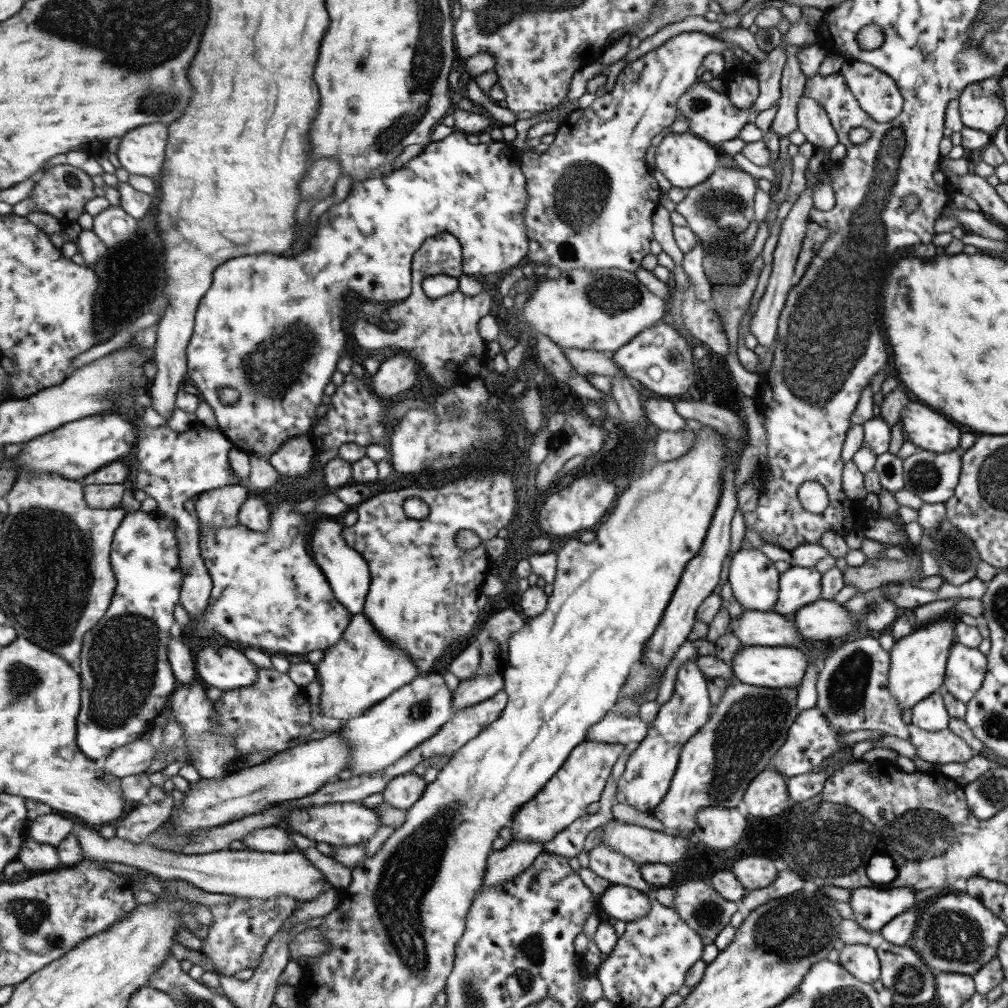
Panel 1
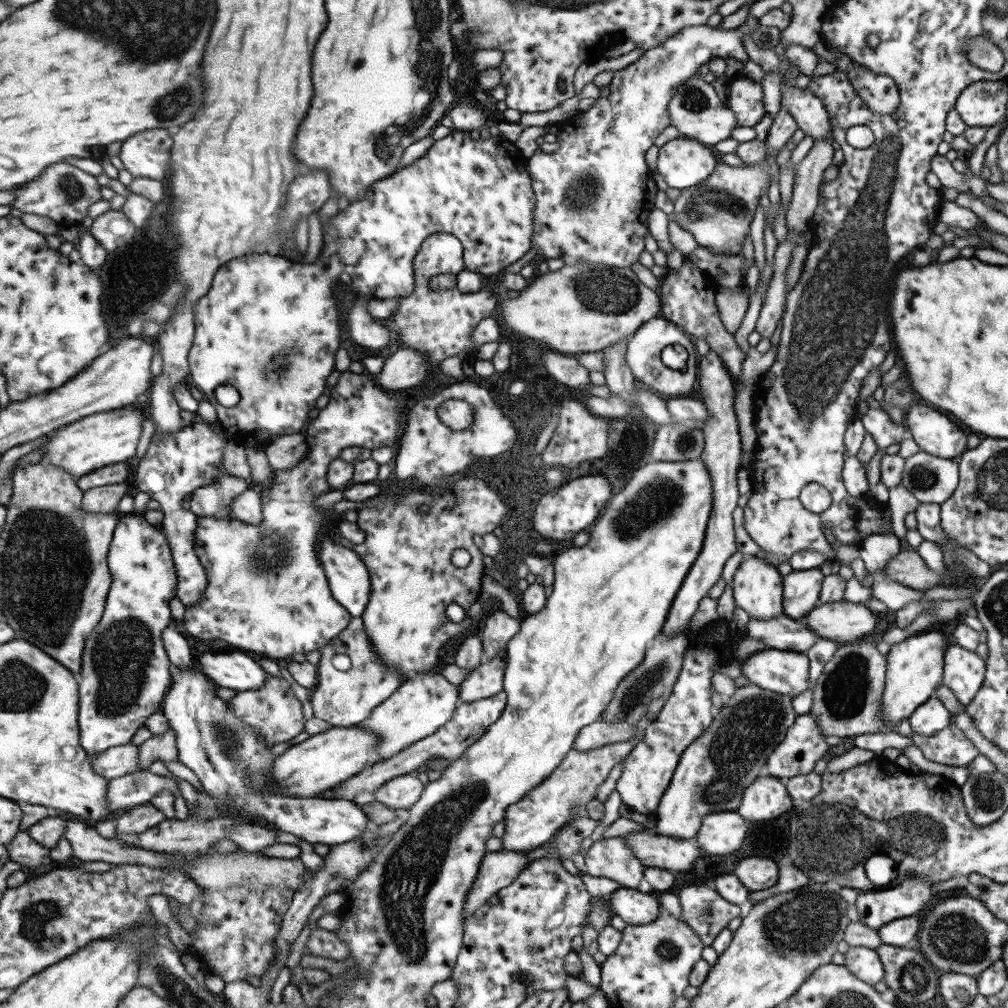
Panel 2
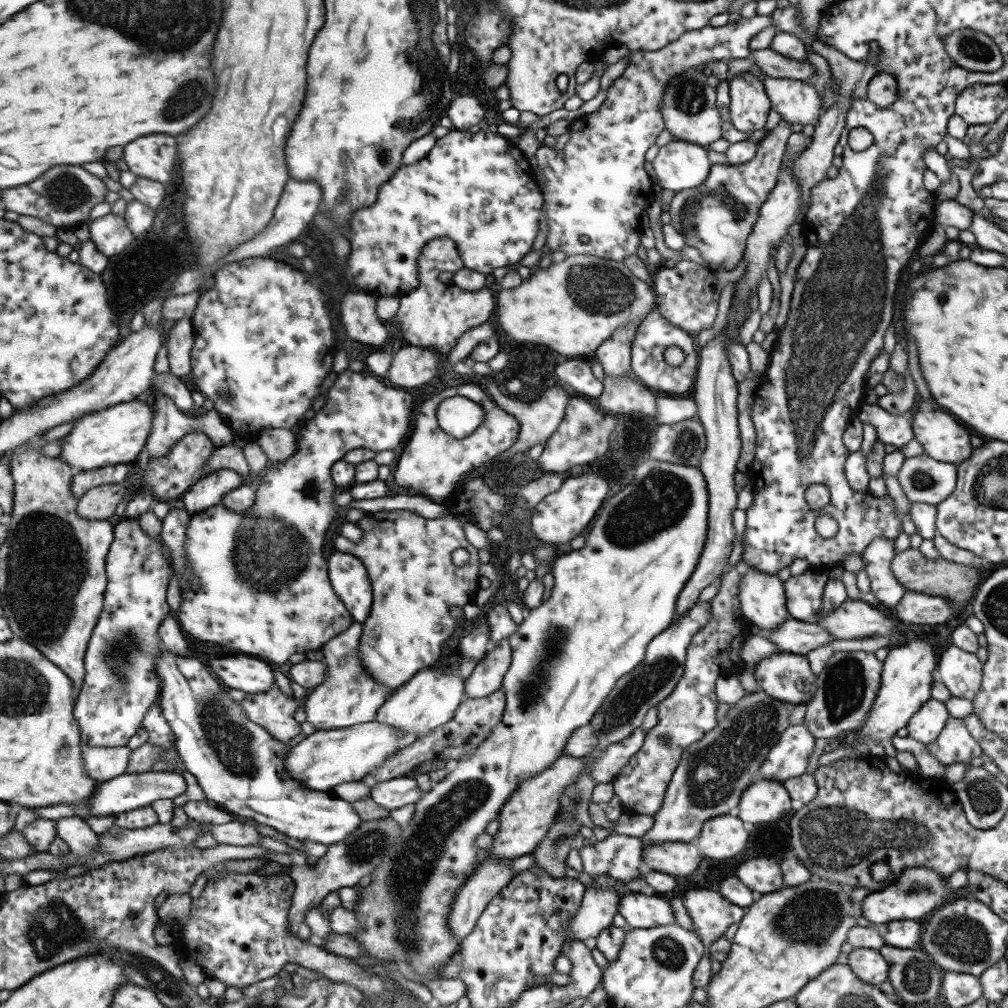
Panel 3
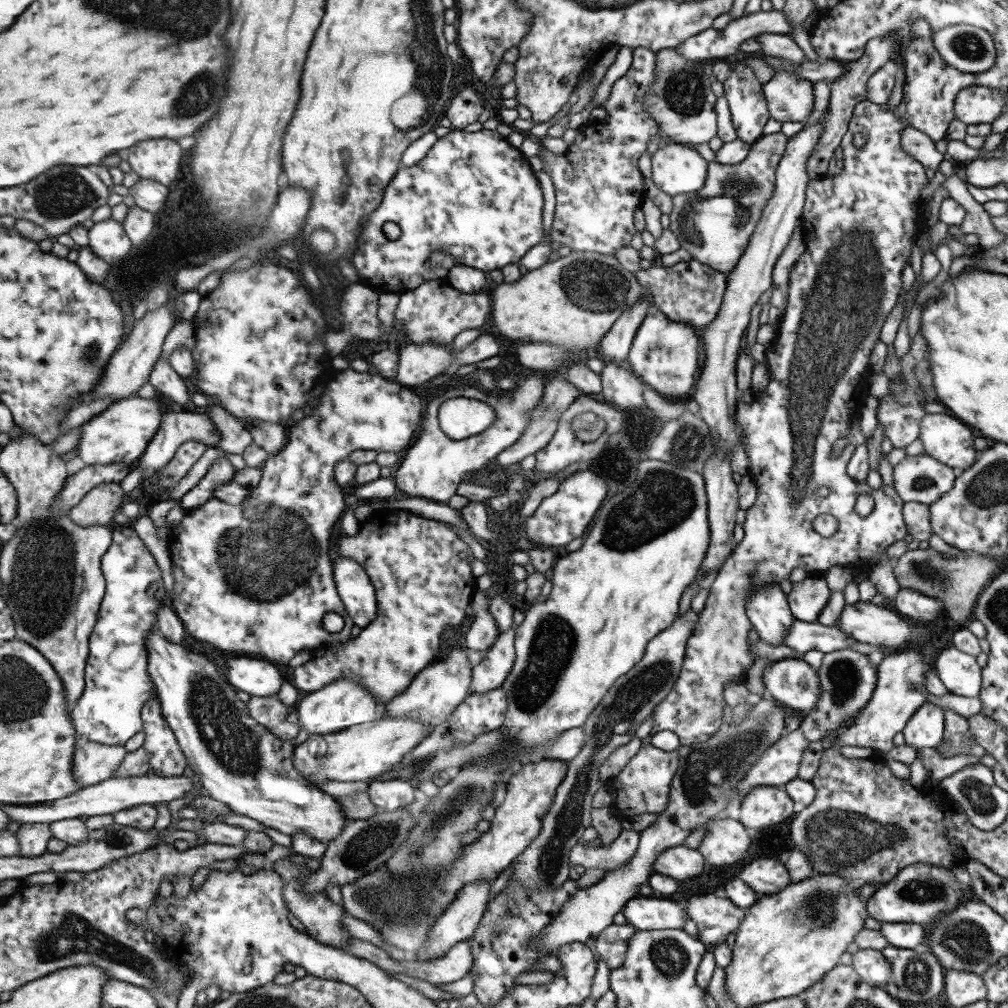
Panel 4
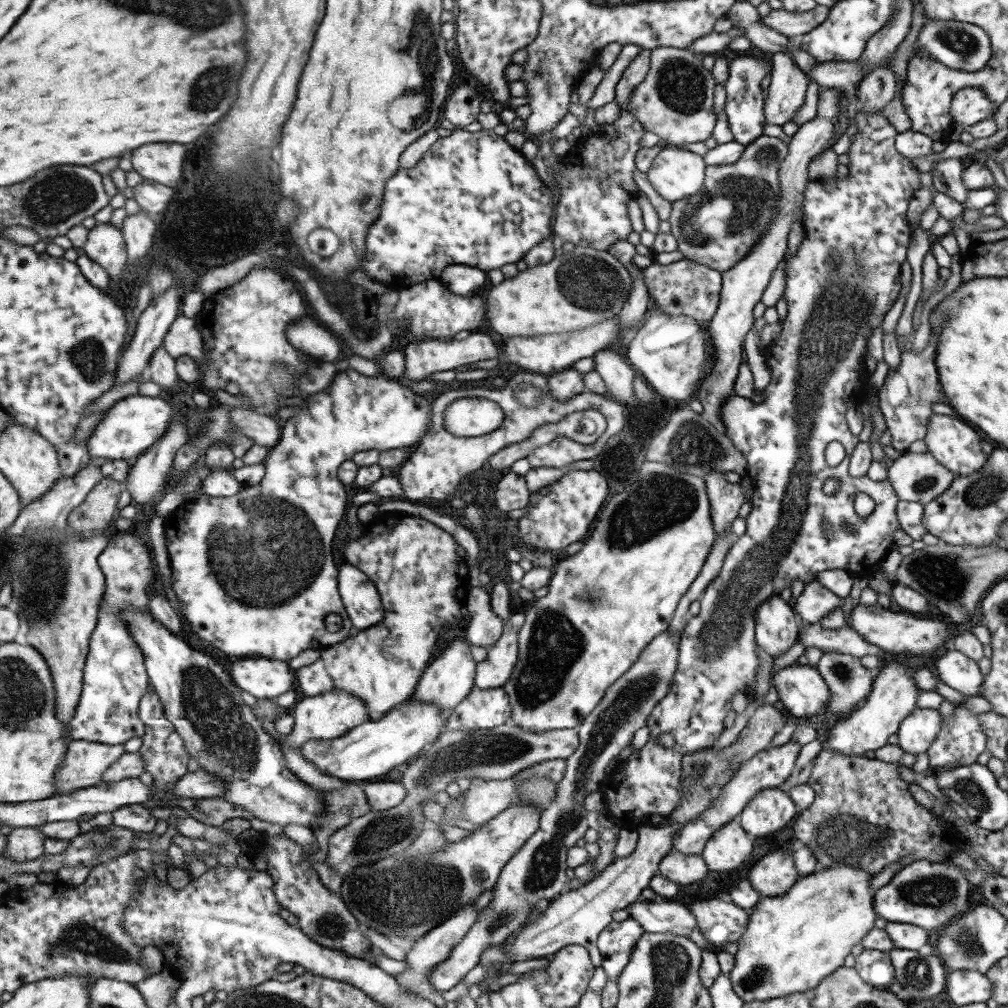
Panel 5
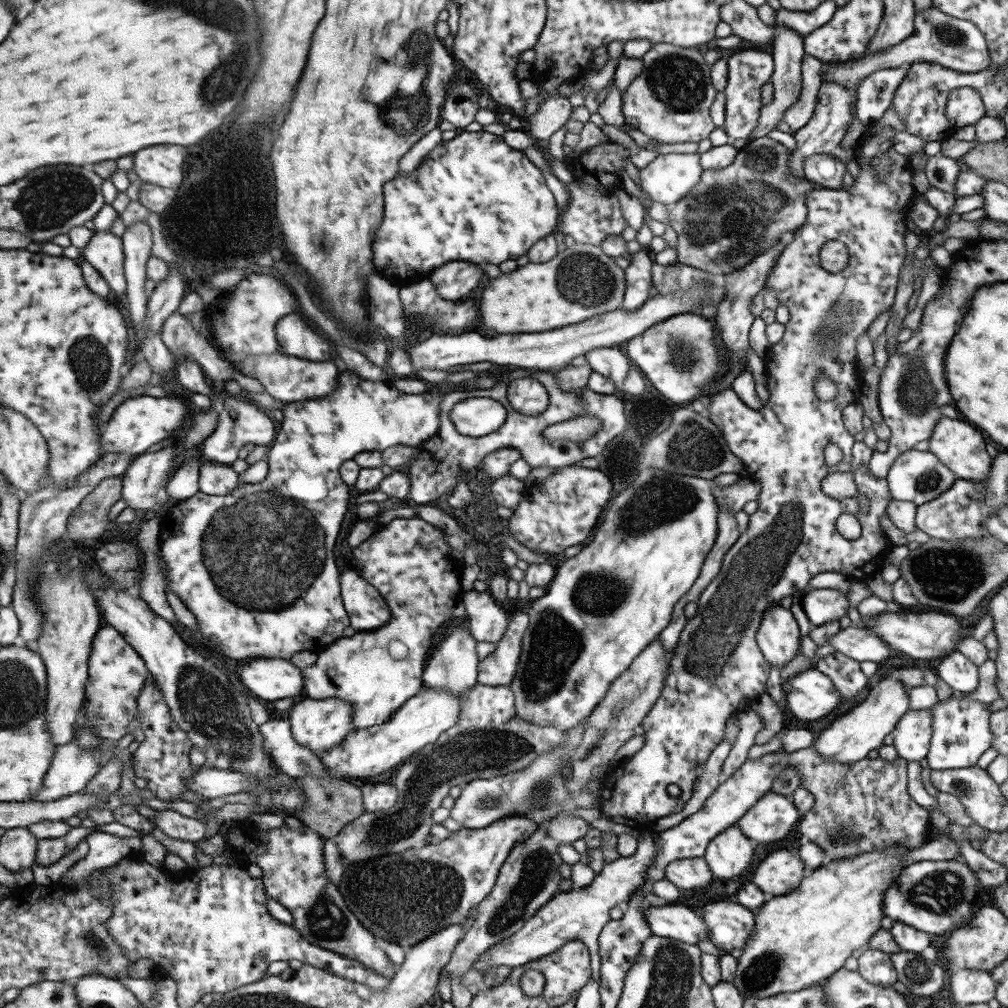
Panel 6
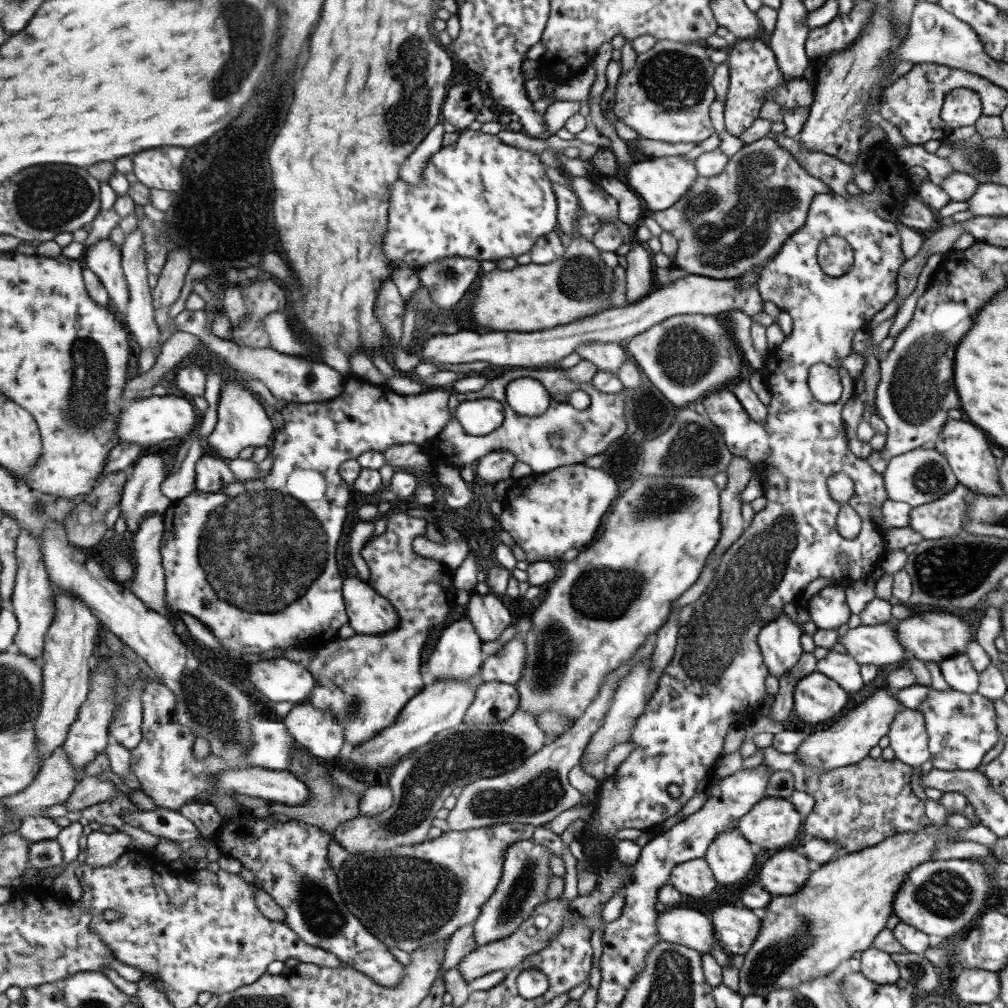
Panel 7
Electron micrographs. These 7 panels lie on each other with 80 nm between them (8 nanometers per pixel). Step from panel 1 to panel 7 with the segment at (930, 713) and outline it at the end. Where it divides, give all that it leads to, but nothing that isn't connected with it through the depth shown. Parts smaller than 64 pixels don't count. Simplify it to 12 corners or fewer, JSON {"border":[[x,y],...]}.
{"border":[[900,710],[890,724],[895,759],[911,768],[930,760],[921,711]]}

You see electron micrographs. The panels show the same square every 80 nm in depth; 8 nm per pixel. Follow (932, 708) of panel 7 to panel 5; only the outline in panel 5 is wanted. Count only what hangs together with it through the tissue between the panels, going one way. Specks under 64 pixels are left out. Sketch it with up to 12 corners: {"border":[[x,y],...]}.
{"border":[[961,704],[926,750],[929,768],[976,763],[986,750],[976,716]]}

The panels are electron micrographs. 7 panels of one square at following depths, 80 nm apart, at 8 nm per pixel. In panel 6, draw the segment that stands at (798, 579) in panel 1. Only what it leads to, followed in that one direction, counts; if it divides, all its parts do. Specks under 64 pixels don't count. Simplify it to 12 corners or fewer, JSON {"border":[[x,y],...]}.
{"border":[[816,588],[801,596],[811,626],[838,620],[848,600],[838,590]]}

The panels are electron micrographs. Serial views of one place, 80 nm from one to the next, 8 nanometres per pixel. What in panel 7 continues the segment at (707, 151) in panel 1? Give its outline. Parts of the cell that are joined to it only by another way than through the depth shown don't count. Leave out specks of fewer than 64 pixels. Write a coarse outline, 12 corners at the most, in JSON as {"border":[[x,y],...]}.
{"border":[[681,155],[626,170],[648,214],[671,207],[698,177]]}

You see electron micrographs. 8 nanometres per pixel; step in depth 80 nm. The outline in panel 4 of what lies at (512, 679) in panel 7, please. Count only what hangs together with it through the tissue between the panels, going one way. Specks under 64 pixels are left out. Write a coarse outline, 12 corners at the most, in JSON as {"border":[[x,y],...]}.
{"border":[[525,612],[473,668],[472,690],[503,688],[516,663],[517,627]]}

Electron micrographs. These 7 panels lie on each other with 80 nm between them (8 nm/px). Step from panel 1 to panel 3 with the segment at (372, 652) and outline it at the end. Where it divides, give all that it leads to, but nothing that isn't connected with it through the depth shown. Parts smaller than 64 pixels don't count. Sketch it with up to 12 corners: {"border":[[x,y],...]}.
{"border":[[364,624],[322,648],[323,683],[308,691],[317,731],[373,722],[392,694],[358,653]]}

